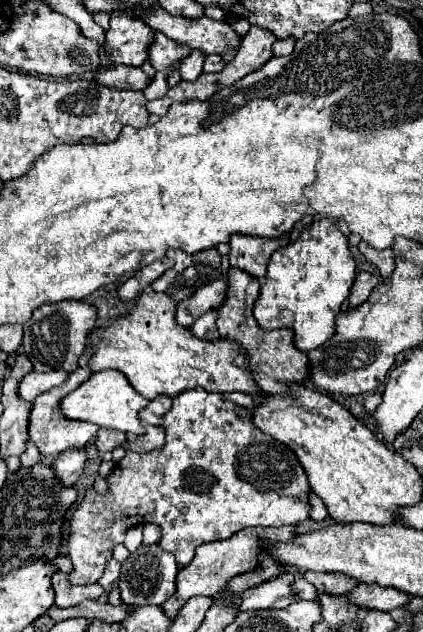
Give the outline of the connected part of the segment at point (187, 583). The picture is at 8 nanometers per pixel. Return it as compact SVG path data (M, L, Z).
M249 528L249 530L241 530L237 534L233 534L227 540L221 542L211 542L205 546L199 546L195 552L195 558L183 566L177 574L175 580L175 594L169 596L169 600L165 600L161 604L165 616L175 616L177 608L181 608L181 604L185 604L189 598L193 596L215 596L219 594L231 578L249 572L249 568L253 568L253 564L257 564L257 556L263 552L263 540L267 538L269 542L279 542L279 540L291 540L295 534L293 528Z

